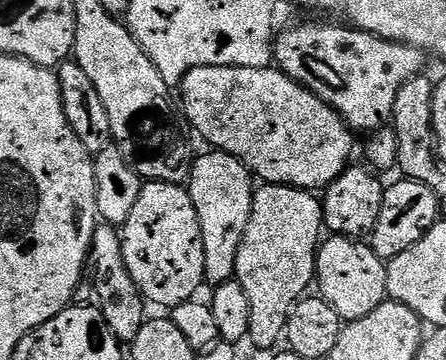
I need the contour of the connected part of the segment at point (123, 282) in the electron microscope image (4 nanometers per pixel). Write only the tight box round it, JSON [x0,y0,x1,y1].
[88,222,146,344]

